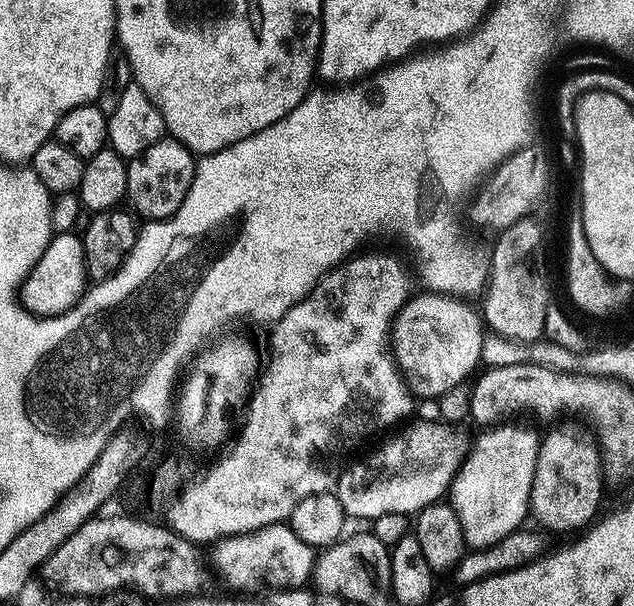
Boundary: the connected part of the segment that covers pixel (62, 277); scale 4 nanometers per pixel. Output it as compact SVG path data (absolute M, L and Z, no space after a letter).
M74 231L60 232L48 239L46 248L39 253L39 260L33 266L33 270L23 278L23 286L19 289L17 296L24 308L35 316L48 317L59 316L78 304L85 289L88 287L87 267L83 261L83 242Z

